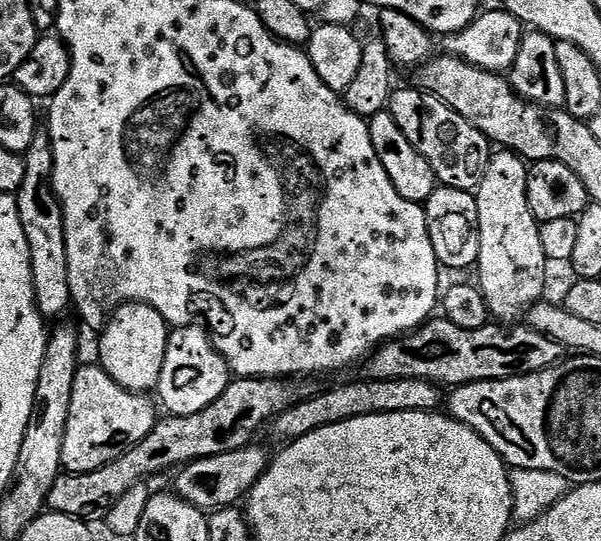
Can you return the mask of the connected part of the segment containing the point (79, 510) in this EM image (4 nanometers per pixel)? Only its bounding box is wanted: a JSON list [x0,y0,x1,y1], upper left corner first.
[47,377,312,523]

